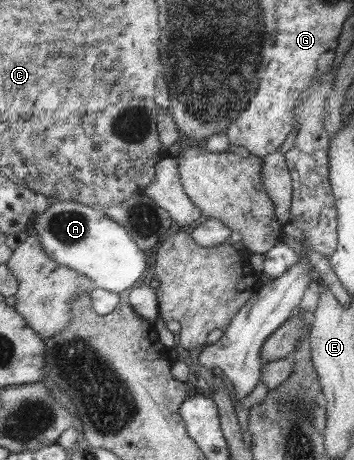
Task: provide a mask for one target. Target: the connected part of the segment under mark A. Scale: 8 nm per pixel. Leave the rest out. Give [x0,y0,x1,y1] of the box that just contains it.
[32,201,147,294]

